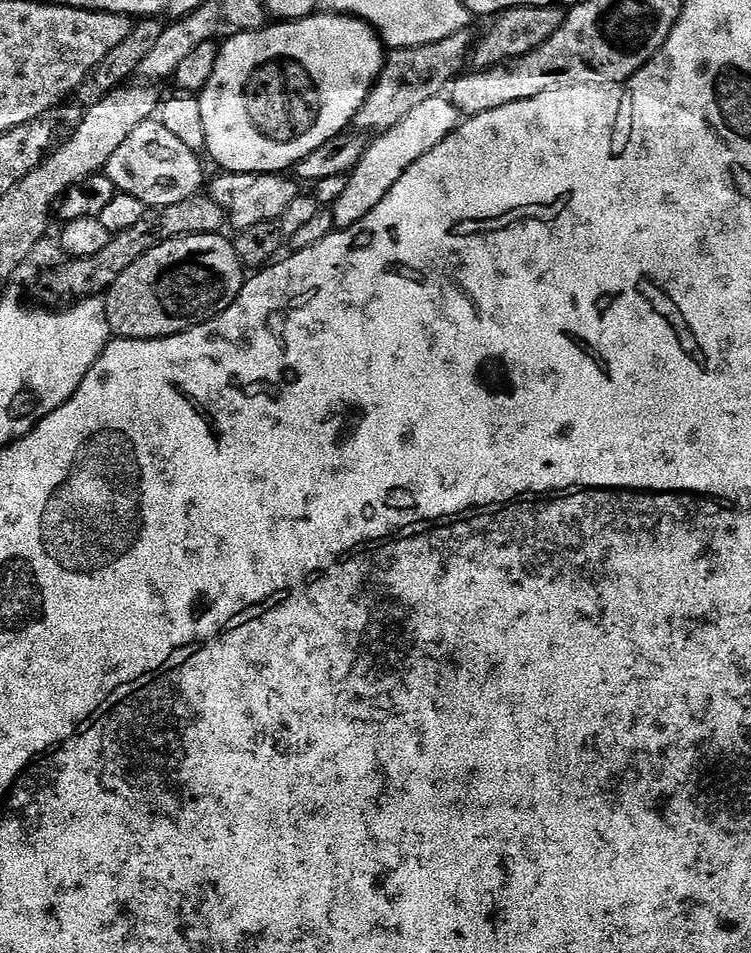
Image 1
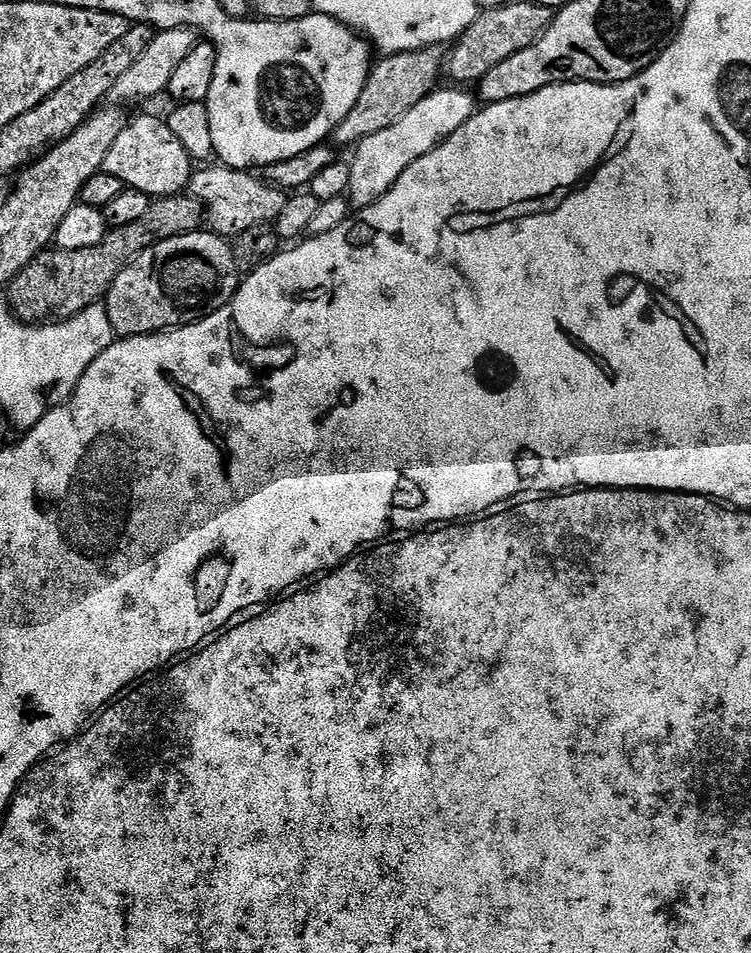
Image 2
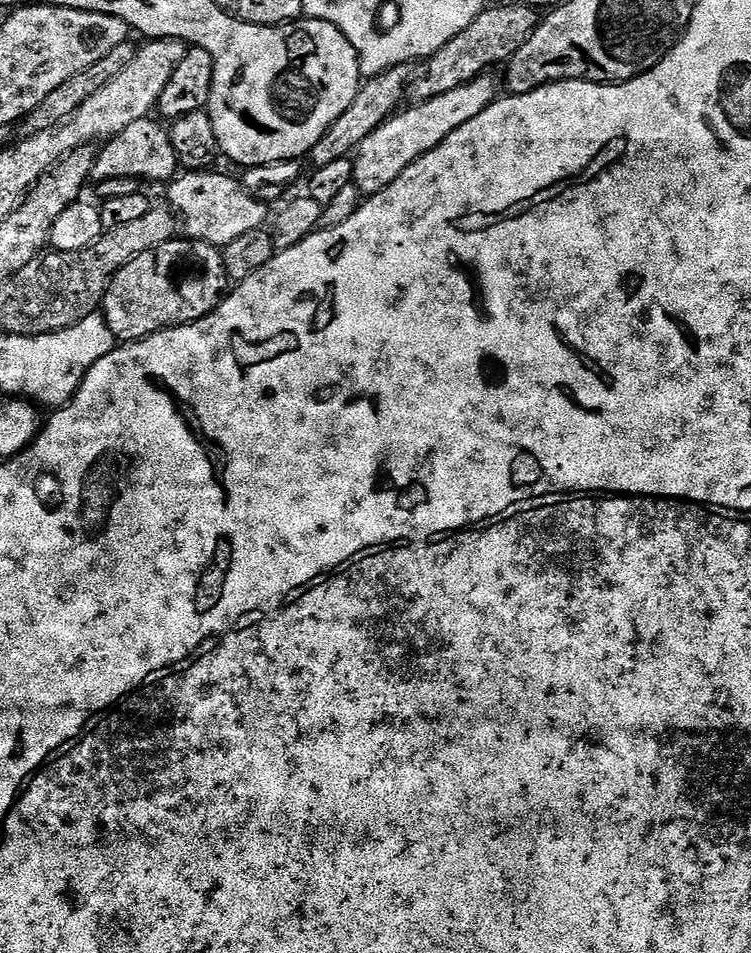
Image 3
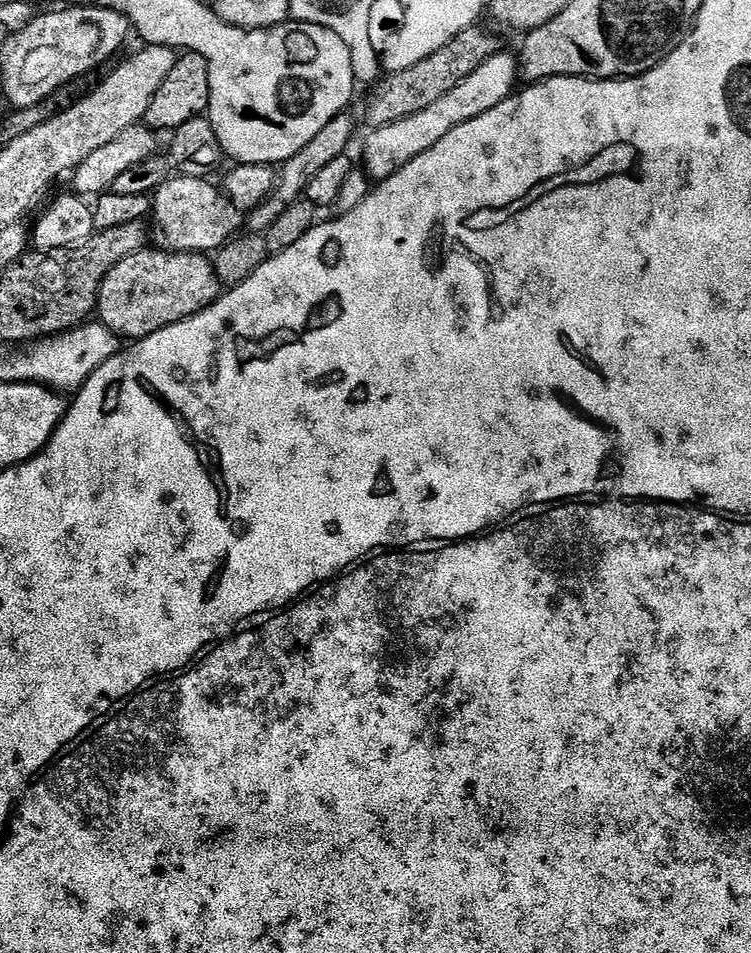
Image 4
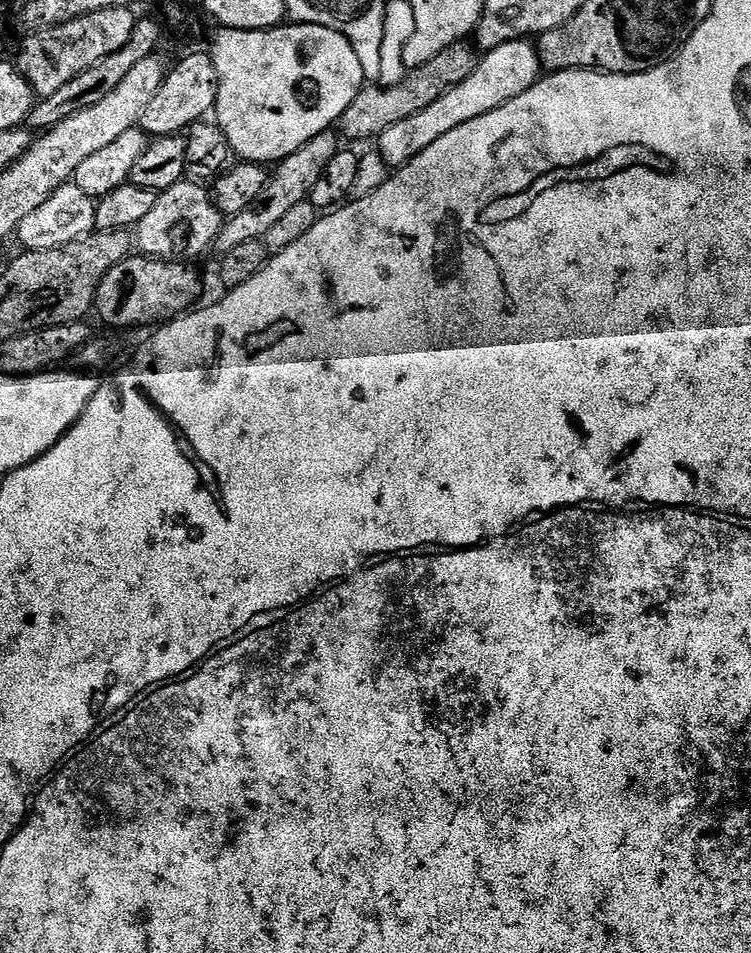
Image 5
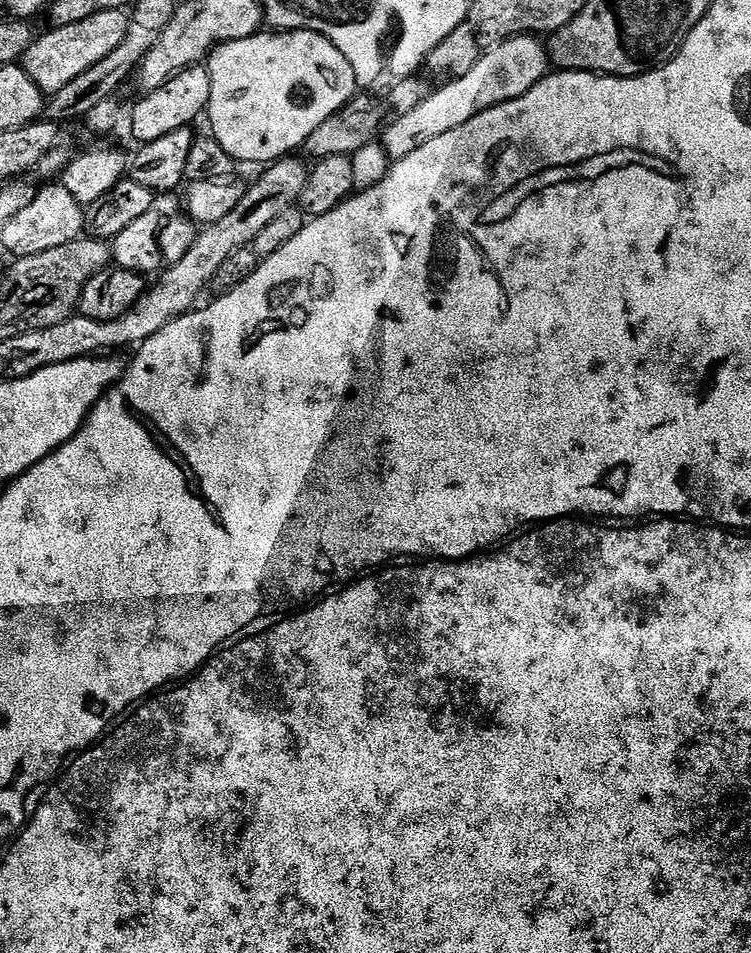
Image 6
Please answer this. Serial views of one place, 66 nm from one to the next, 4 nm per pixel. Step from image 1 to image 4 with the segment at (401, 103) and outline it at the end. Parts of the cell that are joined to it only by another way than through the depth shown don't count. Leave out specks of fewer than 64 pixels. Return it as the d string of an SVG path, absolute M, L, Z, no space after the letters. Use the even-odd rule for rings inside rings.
M345 110L340 115L335 116L298 154L294 154L290 159L285 160L278 172L276 187L272 190L272 195L263 204L253 208L246 216L246 228L249 233L263 234L268 231L270 225L278 219L278 214L286 210L295 200L301 199L307 193L308 184L314 182L314 178L322 171L322 166L327 166L329 162L334 162L334 158L345 155L349 151L348 143L352 140L352 135L356 132L356 120L351 116L351 111Z

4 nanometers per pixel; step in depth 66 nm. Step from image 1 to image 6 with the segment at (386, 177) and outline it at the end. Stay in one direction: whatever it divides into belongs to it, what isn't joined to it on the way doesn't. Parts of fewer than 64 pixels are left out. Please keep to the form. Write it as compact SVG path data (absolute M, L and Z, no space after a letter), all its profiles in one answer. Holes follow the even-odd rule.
M529 34L516 36L504 44L499 44L497 48L488 51L466 75L457 76L441 83L444 85L437 92L435 89L428 95L426 102L420 102L418 106L414 106L414 110L410 110L407 114L396 116L393 124L389 128L387 125L382 132L382 143L389 160L395 162L402 158L410 158L410 154L414 154L414 150L426 146L426 142L434 142L434 138L442 138L442 134L447 134L449 130L455 130L458 126L466 126L466 122L470 122L470 118L474 118L494 106L504 104L507 100L526 95L539 80L544 79L550 68L545 45L539 44L536 40L539 39L535 35Z

